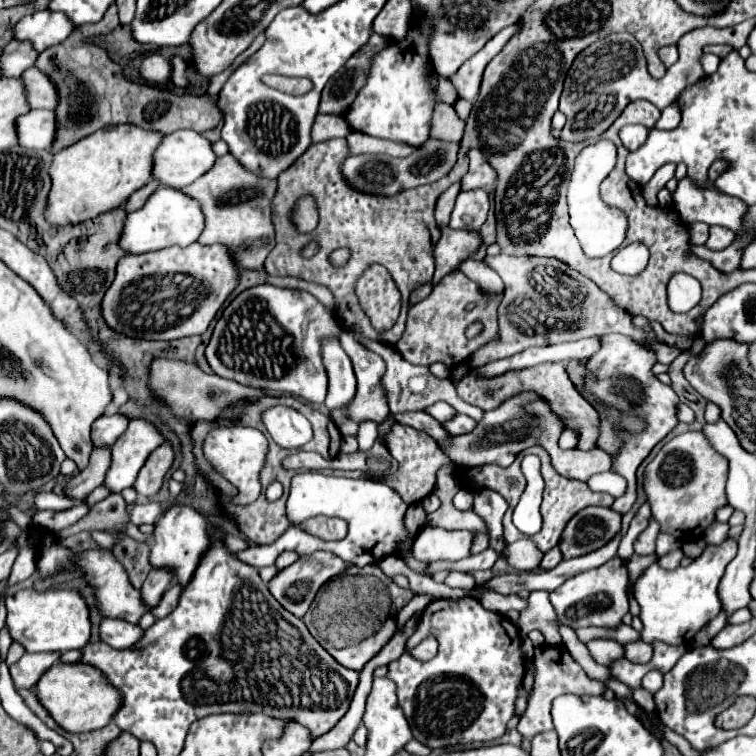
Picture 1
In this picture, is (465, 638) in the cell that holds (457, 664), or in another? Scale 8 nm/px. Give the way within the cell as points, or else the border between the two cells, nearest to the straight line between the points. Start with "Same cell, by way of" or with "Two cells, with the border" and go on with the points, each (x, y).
Same cell, by way of (471, 653)

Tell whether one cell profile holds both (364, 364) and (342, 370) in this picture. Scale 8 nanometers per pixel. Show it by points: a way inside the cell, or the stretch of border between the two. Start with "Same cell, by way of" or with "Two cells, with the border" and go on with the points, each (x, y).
Two cells, with the border (330, 413), (337, 409), (347, 408), (347, 405), (350, 405), (350, 402), (354, 400), (357, 386), (351, 358), (343, 349), (338, 336)

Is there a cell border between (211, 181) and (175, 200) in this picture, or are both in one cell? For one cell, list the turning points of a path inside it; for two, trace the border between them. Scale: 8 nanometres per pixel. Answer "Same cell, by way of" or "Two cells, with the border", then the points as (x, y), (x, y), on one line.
Two cells, with the border (179, 190), (185, 195), (195, 198), (199, 202), (204, 215), (204, 229), (196, 242)

